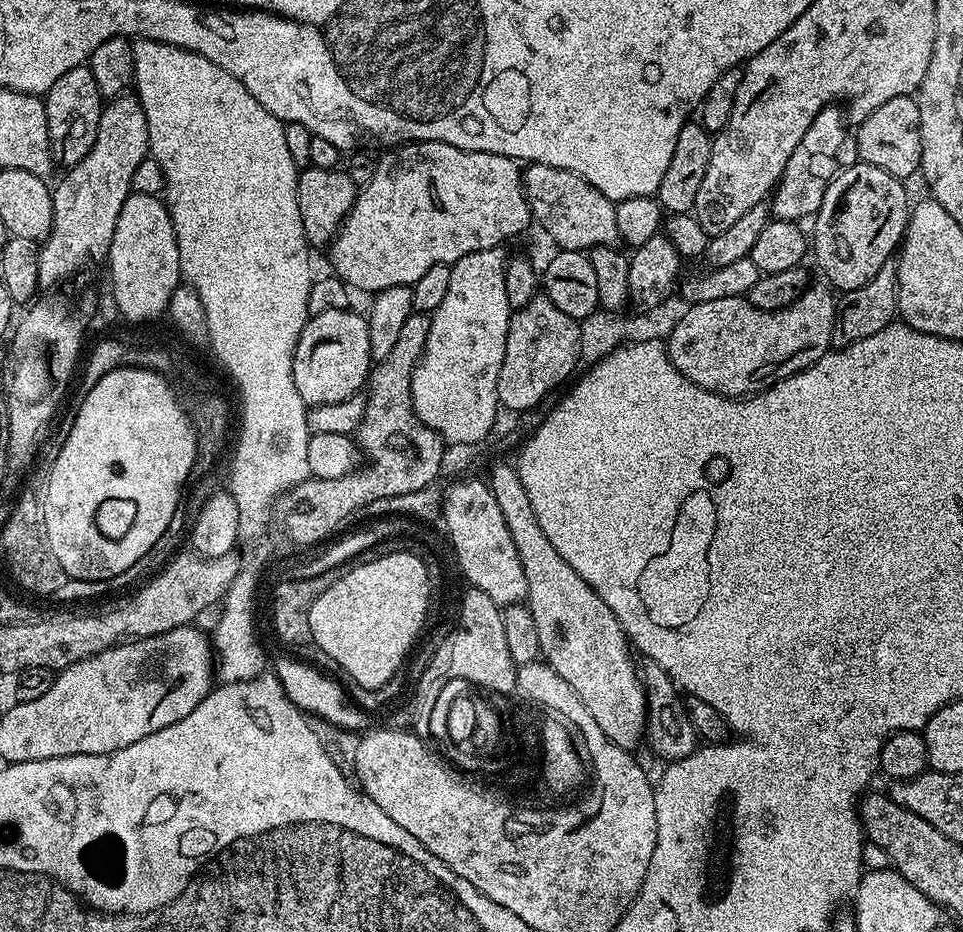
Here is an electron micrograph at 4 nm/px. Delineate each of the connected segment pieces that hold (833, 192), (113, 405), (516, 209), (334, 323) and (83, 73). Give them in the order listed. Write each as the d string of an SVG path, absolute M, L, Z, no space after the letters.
M863 162L841 168L837 176L826 186L826 194L822 198L822 206L816 211L812 232L810 228L810 248L816 252L816 264L824 271L823 279L833 289L841 293L854 290L858 286L866 286L887 260L893 259L904 239L904 228L908 225L910 199L905 185L886 170L878 170L878 166L870 166Z
M113 368L105 374L93 388L83 393L84 401L79 401L74 426L62 446L57 461L52 464L49 474L48 493L44 495L44 510L46 518L46 538L49 550L58 558L58 562L74 580L107 581L112 582L115 576L128 572L160 539L164 531L172 524L176 516L176 507L180 504L180 491L189 483L191 468L196 458L196 432L182 407L181 401L176 401L172 388L167 384L165 377L146 368Z
M421 140L393 147L377 159L374 178L357 191L350 214L332 240L331 271L349 289L375 294L390 286L413 285L435 264L455 264L466 254L501 247L533 223L524 196L522 168L502 154L467 152L437 140Z
M348 308L326 310L326 314L311 317L304 329L300 331L296 349L292 352L292 377L294 386L298 386L298 394L305 405L342 402L357 395L365 387L369 371L374 364L370 354L370 332L367 319L361 313L359 316L352 311Z
M81 66L74 70L66 70L54 86L43 97L46 110L46 124L50 134L50 150L53 161L57 165L64 164L65 169L73 168L94 146L94 138L98 138L98 122L102 97L98 90L98 82L94 82L92 69Z

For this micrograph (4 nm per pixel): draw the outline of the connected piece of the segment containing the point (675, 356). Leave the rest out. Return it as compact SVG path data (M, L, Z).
M813 283L790 306L777 312L758 310L747 298L738 296L691 305L686 316L667 336L666 347L670 362L682 375L690 378L690 382L716 392L719 396L743 398L763 392L779 380L816 364L818 358L822 358L825 352L832 348L832 331L838 300L831 287L820 284Z

